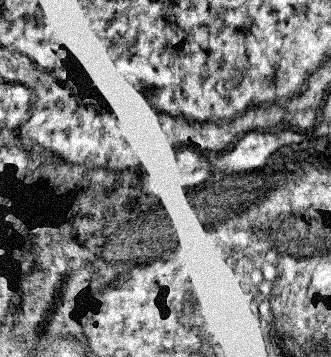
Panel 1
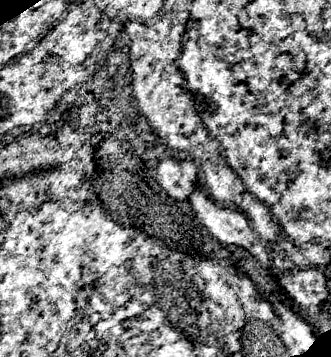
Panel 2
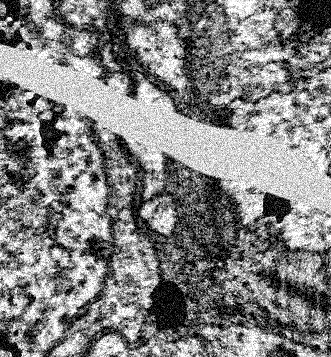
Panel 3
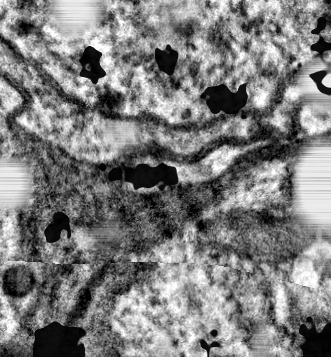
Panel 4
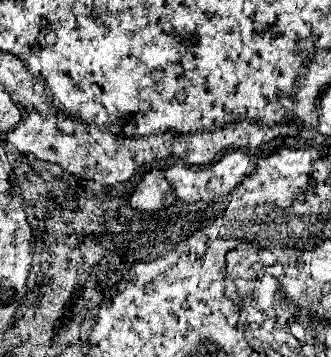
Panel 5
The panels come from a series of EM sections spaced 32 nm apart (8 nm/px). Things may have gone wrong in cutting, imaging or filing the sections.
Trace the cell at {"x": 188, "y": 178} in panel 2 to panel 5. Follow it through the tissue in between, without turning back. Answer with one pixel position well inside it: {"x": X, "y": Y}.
{"x": 153, "y": 194}

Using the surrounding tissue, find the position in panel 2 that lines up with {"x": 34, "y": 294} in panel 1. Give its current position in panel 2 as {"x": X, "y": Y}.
{"x": 23, "y": 152}

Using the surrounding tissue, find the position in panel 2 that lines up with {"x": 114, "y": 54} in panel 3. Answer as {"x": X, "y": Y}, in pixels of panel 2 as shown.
{"x": 256, "y": 259}

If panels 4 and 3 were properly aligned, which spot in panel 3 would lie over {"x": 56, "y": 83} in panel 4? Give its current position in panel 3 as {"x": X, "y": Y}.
{"x": 87, "y": 302}

